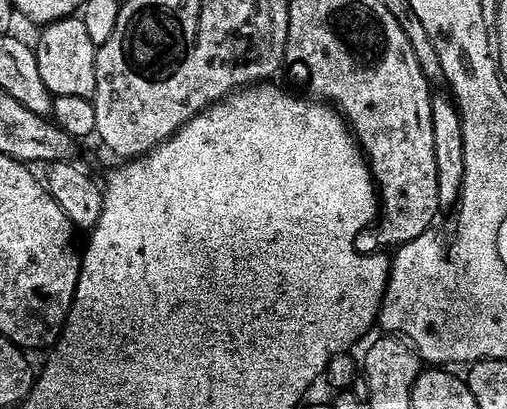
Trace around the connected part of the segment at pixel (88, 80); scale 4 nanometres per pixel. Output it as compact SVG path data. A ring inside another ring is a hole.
M79 16L60 18L43 27L40 39L34 42L38 76L46 84L48 93L55 96L82 96L91 98L96 93L96 45L86 32Z

